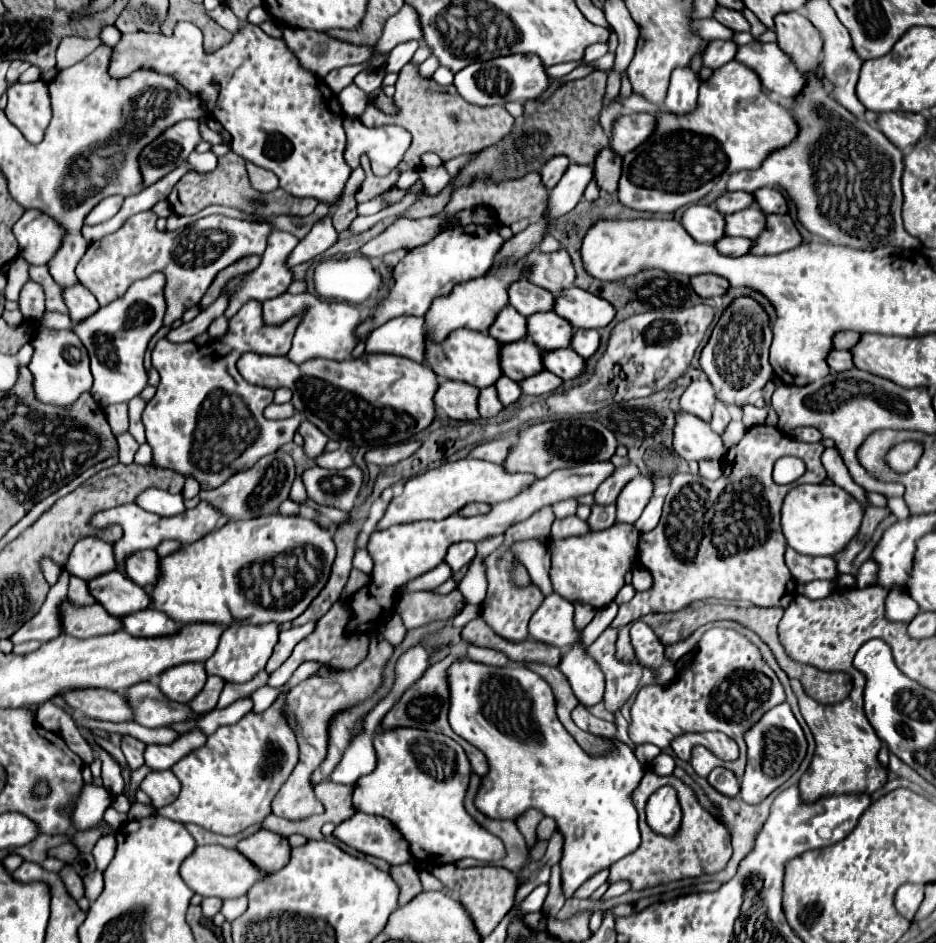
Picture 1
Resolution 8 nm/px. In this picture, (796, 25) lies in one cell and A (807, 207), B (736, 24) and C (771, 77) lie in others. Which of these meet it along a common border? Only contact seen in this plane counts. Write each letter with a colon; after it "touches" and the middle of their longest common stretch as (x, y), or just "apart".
A: touches (811, 73)
B: apart
C: touches (789, 58)

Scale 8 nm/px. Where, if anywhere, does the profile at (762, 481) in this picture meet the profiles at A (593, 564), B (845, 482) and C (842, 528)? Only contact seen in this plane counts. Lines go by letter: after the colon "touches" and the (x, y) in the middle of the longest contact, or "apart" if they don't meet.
A: touches (637, 548)
B: touches (822, 462)
C: touches (782, 504)

